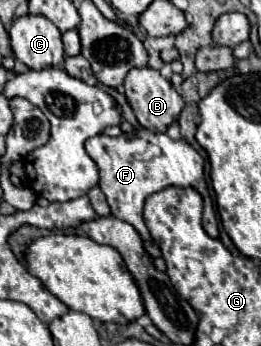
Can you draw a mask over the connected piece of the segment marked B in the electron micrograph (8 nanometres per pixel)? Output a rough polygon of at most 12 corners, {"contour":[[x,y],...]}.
{"contour":[[151,67],[131,69],[125,97],[141,123],[165,133],[185,107]]}

